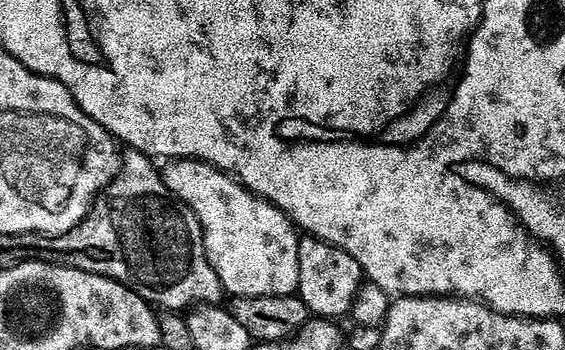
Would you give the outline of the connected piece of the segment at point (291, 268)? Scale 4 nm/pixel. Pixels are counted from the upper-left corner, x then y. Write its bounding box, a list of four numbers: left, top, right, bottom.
[162,160,300,299]

